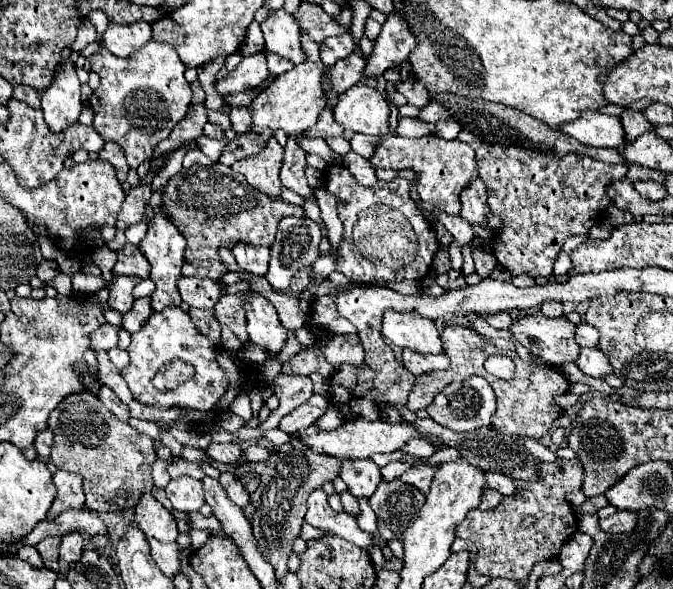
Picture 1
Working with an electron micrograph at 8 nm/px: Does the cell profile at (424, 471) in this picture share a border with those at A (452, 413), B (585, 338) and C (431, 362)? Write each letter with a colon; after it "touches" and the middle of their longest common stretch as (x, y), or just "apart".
A: apart
B: apart
C: apart

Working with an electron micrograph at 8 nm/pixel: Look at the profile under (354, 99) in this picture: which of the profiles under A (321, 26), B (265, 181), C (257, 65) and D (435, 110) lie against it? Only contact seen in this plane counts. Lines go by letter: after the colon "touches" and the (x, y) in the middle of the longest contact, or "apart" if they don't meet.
A: apart
B: apart
C: apart
D: apart

